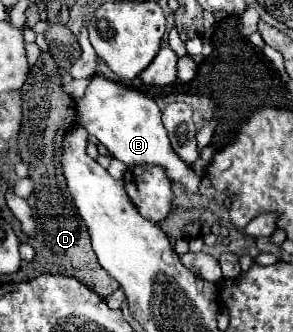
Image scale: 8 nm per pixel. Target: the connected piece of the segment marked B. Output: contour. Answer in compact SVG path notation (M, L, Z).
M93 76L87 92L77 100L77 110L83 118L83 126L89 134L93 134L113 158L121 160L127 168L143 166L153 168L159 166L165 170L173 184L181 184L187 196L195 196L201 190L199 174L187 166L171 148L167 130L161 122L161 110L153 98L131 90L115 80L107 80L103 76Z

